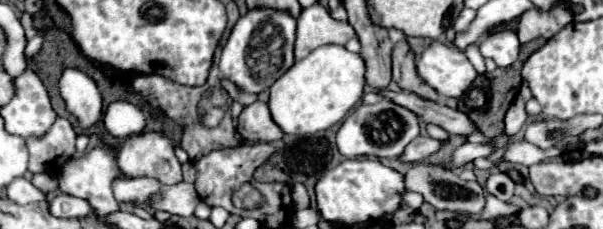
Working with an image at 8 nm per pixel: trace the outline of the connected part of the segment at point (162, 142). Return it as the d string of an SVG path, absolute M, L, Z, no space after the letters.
M143 131L127 137L117 157L119 169L127 177L153 177L163 185L175 185L181 181L181 165L173 143L165 133Z

